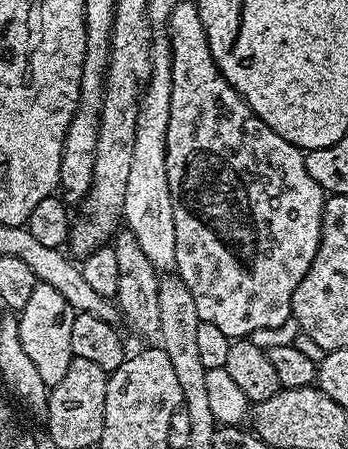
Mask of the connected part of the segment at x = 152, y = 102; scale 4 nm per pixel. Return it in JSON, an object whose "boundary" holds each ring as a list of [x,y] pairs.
{"boundary":[[[166,38],[154,41],[150,49],[152,70],[142,92],[140,110],[136,118],[136,151],[132,153],[132,170],[128,173],[128,190],[124,190],[125,227],[131,230],[148,261],[157,270],[174,268],[176,262],[176,222],[172,218],[172,194],[168,190],[168,162],[166,135],[170,125],[172,106],[172,58],[170,42]]]}

